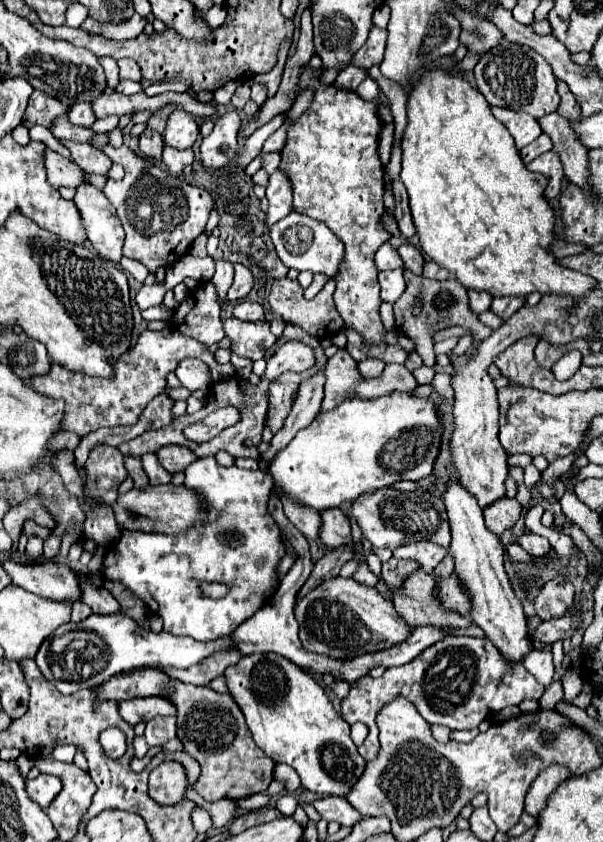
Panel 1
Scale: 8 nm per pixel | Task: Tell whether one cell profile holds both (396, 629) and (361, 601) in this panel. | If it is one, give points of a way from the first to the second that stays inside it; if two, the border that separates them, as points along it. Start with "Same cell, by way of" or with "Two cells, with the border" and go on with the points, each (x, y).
Same cell, by way of (374, 620)

